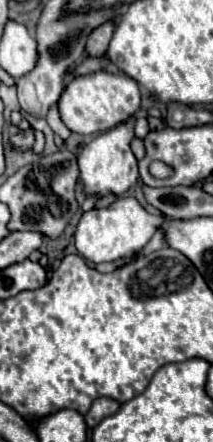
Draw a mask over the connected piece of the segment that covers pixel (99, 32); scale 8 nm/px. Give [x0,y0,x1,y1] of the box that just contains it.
[86,25,114,57]

